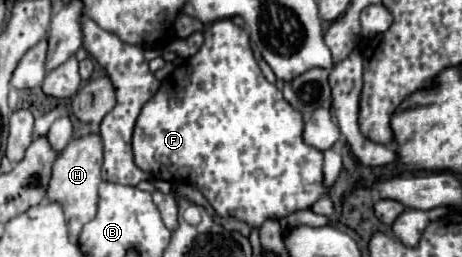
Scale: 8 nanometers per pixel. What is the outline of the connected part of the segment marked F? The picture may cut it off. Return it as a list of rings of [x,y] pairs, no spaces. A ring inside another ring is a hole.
[[[217,20],[213,22],[211,26],[205,28],[205,42],[201,46],[201,50],[195,54],[195,58],[189,58],[187,62],[183,62],[179,68],[181,72],[173,72],[169,78],[163,80],[161,88],[157,90],[157,94],[145,102],[145,106],[141,108],[141,114],[135,122],[135,130],[133,130],[133,156],[135,156],[135,164],[143,170],[143,172],[149,172],[153,178],[159,178],[159,180],[167,180],[167,182],[187,182],[187,184],[193,184],[197,186],[205,198],[209,200],[209,204],[215,208],[215,212],[219,216],[235,216],[243,222],[247,222],[251,228],[259,228],[267,218],[283,218],[291,212],[297,212],[297,210],[305,210],[305,208],[311,208],[313,202],[327,194],[329,190],[323,188],[323,154],[317,150],[317,148],[311,148],[303,142],[301,134],[303,134],[303,118],[299,116],[299,112],[295,112],[285,100],[283,100],[283,94],[281,90],[277,90],[277,86],[269,84],[265,80],[265,76],[261,74],[261,68],[253,56],[253,50],[251,50],[251,44],[249,44],[249,34],[233,24],[231,20]]]

